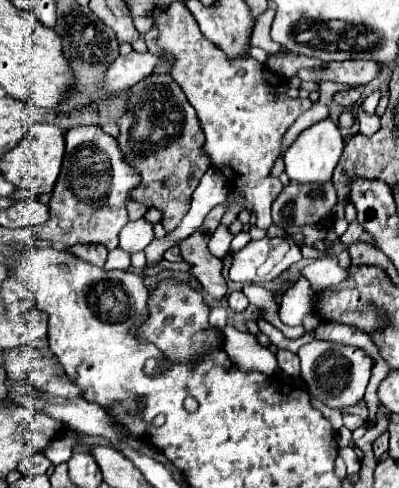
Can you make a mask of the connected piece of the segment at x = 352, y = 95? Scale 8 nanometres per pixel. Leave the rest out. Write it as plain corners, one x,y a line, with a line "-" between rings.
350,88
350,90
342,90
334,94
334,102
342,104
342,106
352,106
360,100
360,90
358,88

